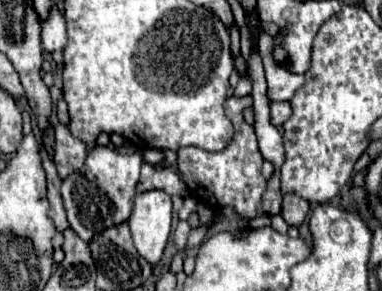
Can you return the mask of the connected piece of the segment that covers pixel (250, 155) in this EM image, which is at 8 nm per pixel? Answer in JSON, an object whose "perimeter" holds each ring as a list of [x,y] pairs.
{"perimeter":[[[247,94],[245,98],[227,98],[225,102],[225,114],[229,116],[229,120],[235,126],[235,136],[233,142],[221,150],[221,152],[207,152],[195,146],[187,146],[177,150],[177,168],[179,174],[183,178],[183,182],[187,184],[191,196],[201,202],[207,204],[211,208],[233,208],[241,218],[251,220],[255,216],[261,216],[261,196],[267,188],[267,180],[261,174],[261,166],[263,166],[263,156],[259,152],[257,146],[257,138],[255,138],[255,130],[253,126],[249,126],[243,118],[243,112],[247,106],[253,104],[251,94]]]}

